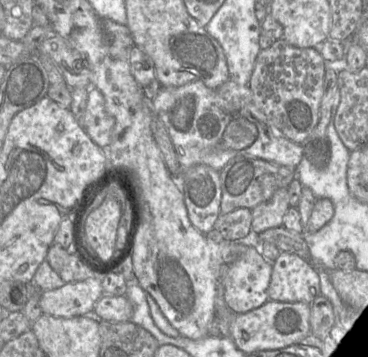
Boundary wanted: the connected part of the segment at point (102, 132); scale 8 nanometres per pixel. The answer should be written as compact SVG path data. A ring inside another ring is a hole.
M93 86L88 89L82 127L99 147L103 148L111 143L115 118L106 111L103 94Z

